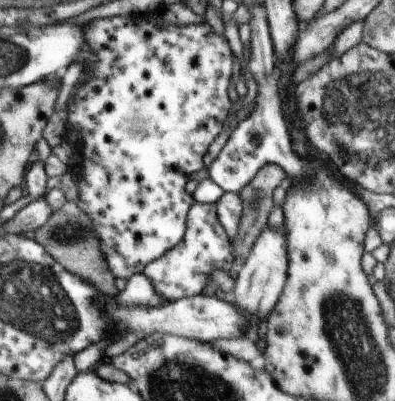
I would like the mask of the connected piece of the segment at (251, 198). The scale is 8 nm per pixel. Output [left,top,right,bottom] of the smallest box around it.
[230,164,286,259]

